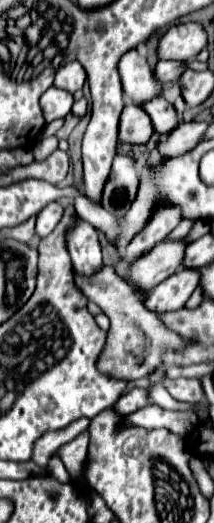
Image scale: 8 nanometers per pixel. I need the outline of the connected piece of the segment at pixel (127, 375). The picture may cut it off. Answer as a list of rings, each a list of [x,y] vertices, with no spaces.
[[[105,266],[99,270],[99,274],[91,278],[77,278],[75,284],[83,294],[95,302],[103,314],[109,316],[111,328],[109,328],[109,340],[105,346],[103,356],[99,358],[99,370],[105,374],[111,374],[121,380],[137,380],[137,378],[147,378],[153,374],[157,368],[163,366],[163,354],[167,350],[185,350],[193,340],[183,338],[181,334],[175,334],[169,330],[163,320],[157,314],[151,314],[143,302],[139,300],[137,294],[131,294],[131,286],[123,282],[123,276],[115,272],[115,268]]]

